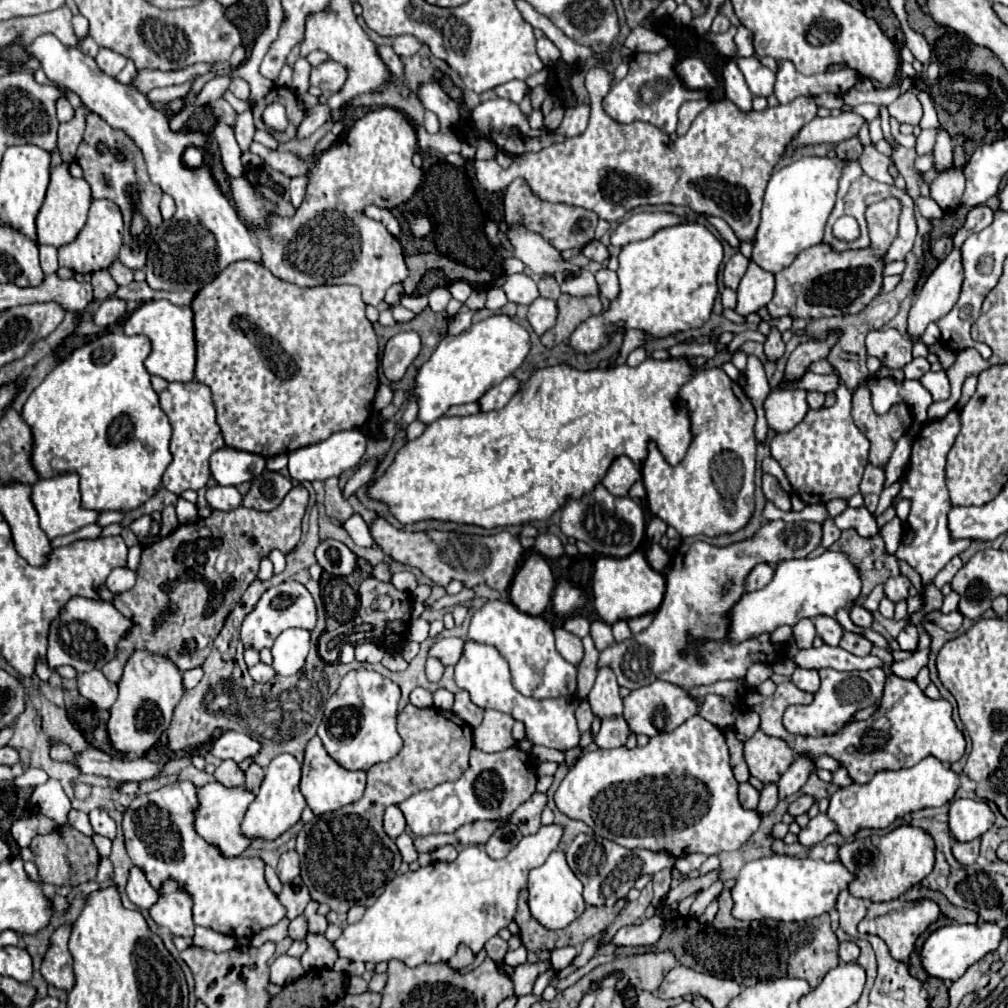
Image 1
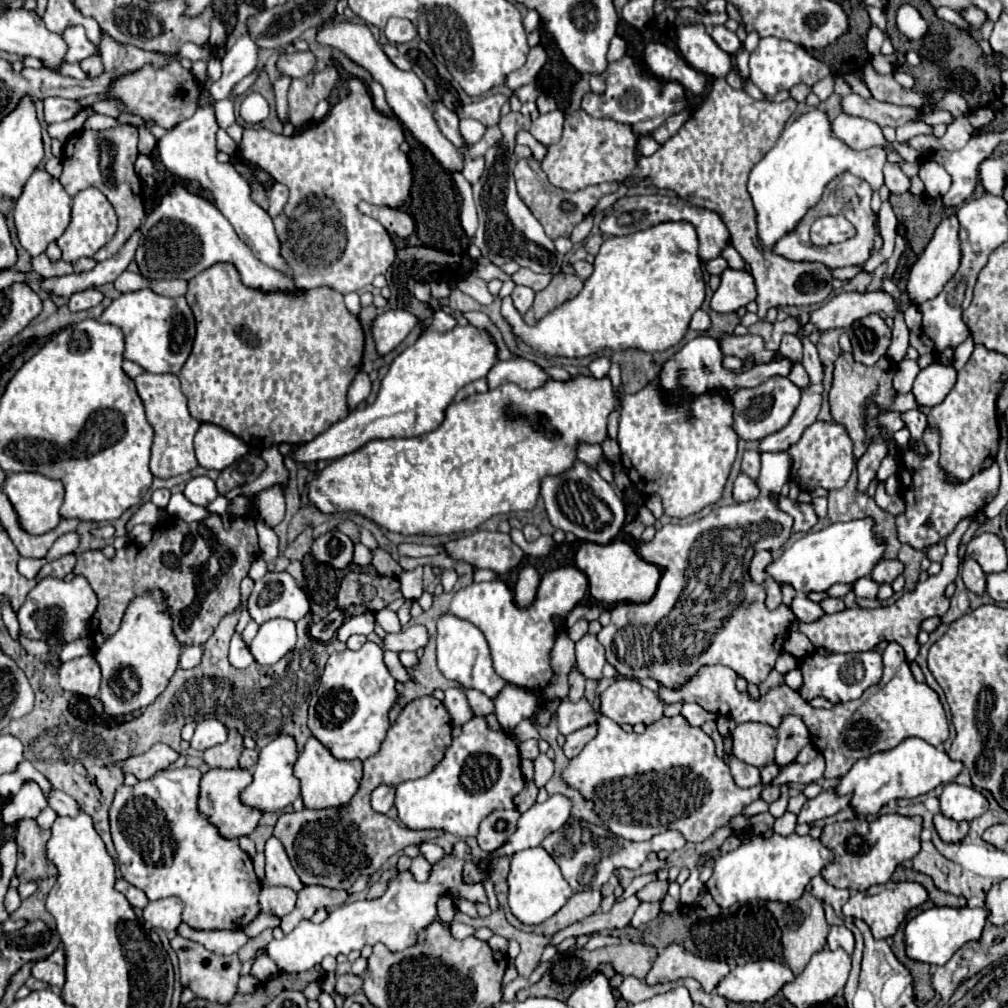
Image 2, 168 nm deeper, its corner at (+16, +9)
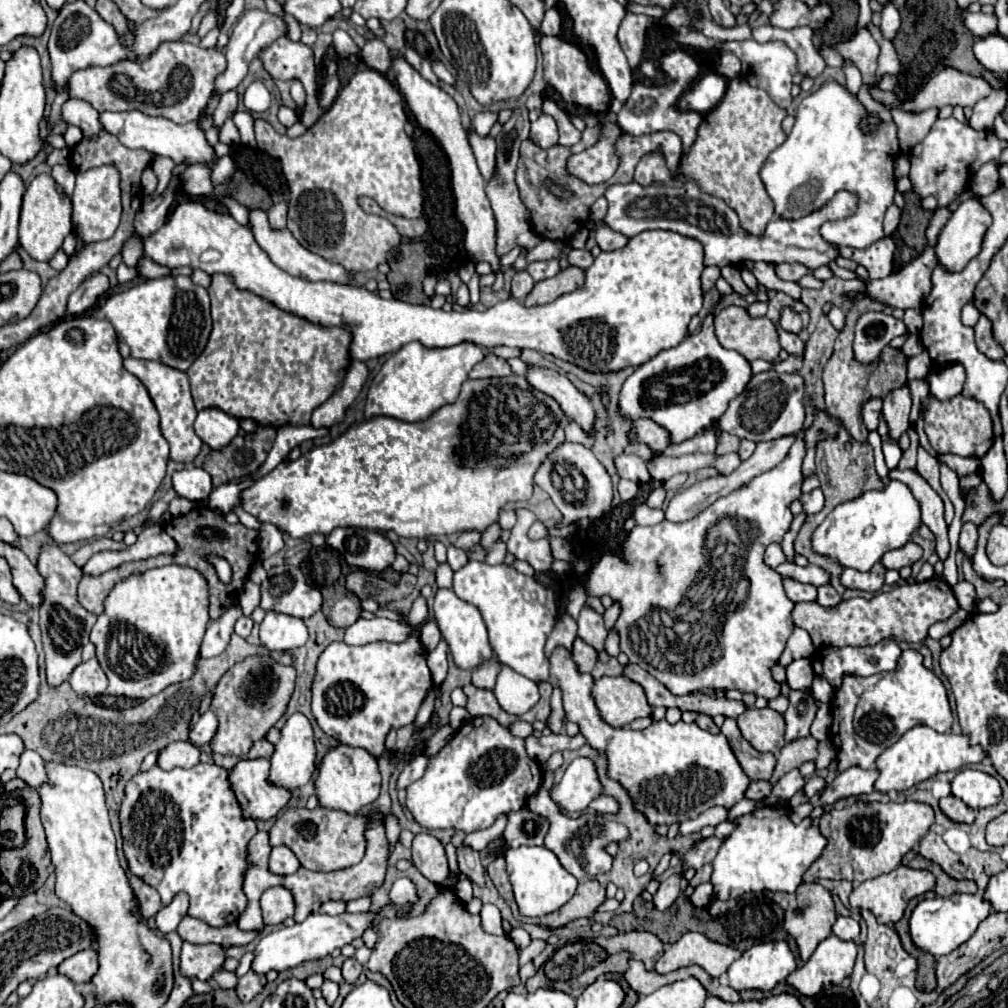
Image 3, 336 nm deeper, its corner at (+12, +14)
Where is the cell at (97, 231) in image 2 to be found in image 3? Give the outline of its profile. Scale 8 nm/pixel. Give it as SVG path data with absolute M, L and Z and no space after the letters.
M96 167L96 169L90 169L86 173L76 175L76 187L74 187L74 193L72 193L72 205L74 205L72 223L78 225L76 227L76 237L78 237L76 253L84 245L106 241L118 229L120 215L122 215L118 181L120 181L120 177L118 177L116 169L112 169L112 167Z

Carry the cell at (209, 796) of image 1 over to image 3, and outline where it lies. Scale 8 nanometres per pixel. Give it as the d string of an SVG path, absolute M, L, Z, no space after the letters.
M242 759L228 773L230 787L246 819L268 821L290 799L290 791L268 785L268 767L268 759Z

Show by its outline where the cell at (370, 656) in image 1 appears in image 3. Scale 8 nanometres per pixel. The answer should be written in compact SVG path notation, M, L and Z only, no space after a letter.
M358 619L354 625L346 629L344 643L348 645L366 645L374 641L390 641L390 643L404 643L410 637L420 635L420 625L410 625L406 621L390 621L390 619Z

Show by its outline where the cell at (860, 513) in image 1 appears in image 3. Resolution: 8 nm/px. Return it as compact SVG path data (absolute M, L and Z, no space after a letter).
M814 489L814 491L810 491L810 493L802 493L802 495L800 495L800 501L802 501L804 511L806 511L808 515L820 513L822 507L824 507L824 495L822 495L820 489Z

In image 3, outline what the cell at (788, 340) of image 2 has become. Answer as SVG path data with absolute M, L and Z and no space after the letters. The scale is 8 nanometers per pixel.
M784 307L782 309L782 319L780 319L780 325L784 331L788 333L800 333L802 331L802 321L798 317L798 313L794 313L790 307Z

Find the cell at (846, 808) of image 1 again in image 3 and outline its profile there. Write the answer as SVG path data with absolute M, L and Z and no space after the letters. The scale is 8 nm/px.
M918 725L904 733L900 741L896 741L892 747L888 747L878 759L878 781L874 783L874 789L880 793L888 791L906 791L914 785L918 785L924 779L930 779L944 771L956 771L972 763L980 763L984 759L984 753L980 749L968 745L968 737L964 735L952 735L952 733L936 733L934 729L928 729L926 725Z

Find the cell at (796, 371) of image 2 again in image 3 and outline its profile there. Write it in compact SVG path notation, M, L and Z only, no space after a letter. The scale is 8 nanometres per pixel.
M778 325L778 335L780 335L780 345L788 355L796 355L796 357L804 355L804 341L798 335L784 333L784 329L780 329L780 325Z

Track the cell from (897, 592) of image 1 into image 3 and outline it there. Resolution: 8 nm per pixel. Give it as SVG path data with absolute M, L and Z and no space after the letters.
M906 543L904 547L900 549L894 549L894 551L888 551L884 557L882 557L882 565L886 569L902 569L906 565L912 565L916 563L918 559L922 557L922 549L916 545L916 543Z

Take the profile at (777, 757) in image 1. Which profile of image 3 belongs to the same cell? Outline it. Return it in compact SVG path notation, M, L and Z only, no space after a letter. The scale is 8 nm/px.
M748 709L738 717L742 737L760 753L778 753L784 747L784 717L772 709Z

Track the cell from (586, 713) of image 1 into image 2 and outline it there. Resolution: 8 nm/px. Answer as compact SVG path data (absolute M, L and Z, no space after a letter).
M574 666L572 672L570 672L570 694L568 694L570 700L576 702L576 700L580 700L584 696L584 682L586 682L586 678Z

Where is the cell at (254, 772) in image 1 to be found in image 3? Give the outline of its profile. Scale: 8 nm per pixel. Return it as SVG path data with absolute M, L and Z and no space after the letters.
M260 739L260 741L256 741L256 743L252 745L252 749L250 749L250 753L248 753L248 759L270 757L270 755L272 755L272 749L274 749L272 743L268 743L266 739Z

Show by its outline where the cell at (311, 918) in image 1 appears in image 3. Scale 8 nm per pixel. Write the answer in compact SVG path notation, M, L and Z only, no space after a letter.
M284 845L272 847L270 867L268 867L270 873L274 873L274 875L292 875L292 873L298 871L298 867L300 867L300 863L288 847L284 847Z

